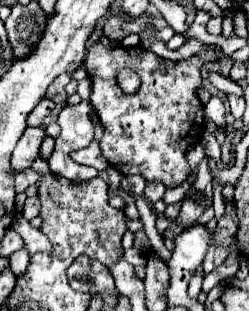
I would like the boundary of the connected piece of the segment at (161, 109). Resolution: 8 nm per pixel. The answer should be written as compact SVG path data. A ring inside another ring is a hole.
M92 43L92 45L88 47L84 67L86 67L88 77L90 77L90 81L92 81L90 103L92 103L92 107L98 111L100 123L104 125L104 137L102 137L102 141L100 141L100 151L102 151L102 155L108 159L108 163L114 165L122 175L142 175L146 181L162 181L162 183L164 183L166 187L170 187L170 189L172 189L172 187L178 187L178 185L182 185L182 183L186 181L186 177L188 177L188 173L190 173L190 165L188 165L188 161L186 161L186 151L188 151L190 147L194 147L194 145L202 139L202 135L204 135L204 107L202 107L202 103L200 103L200 99L198 99L198 95L196 95L196 89L202 85L200 69L202 69L202 65L210 63L210 61L204 61L204 59L206 59L204 53L202 53L204 49L206 49L206 47L202 47L202 49L200 49L196 55L192 55L190 59L164 61L164 59L160 59L158 55L154 55L152 51L148 51L148 49L140 47L140 45L138 45L138 47L132 47L132 49L124 49L124 47L104 47L104 45L100 45L100 43ZM120 69L132 69L132 71L138 73L142 85L140 85L140 89L138 89L134 95L126 95L126 93L122 93L122 89L118 87L118 83L116 83L116 73L118 73Z

